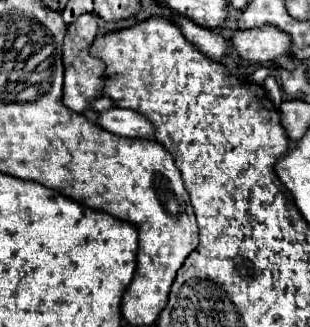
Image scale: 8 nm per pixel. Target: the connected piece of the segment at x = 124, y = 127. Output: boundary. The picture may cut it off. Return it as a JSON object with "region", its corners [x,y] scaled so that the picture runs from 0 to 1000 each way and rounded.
{"region":[[[358,330],[313,349],[313,385],[332,398],[397,416],[397,422],[474,422],[487,428],[487,373],[474,361],[448,355],[442,343],[397,336],[397,330]]]}

